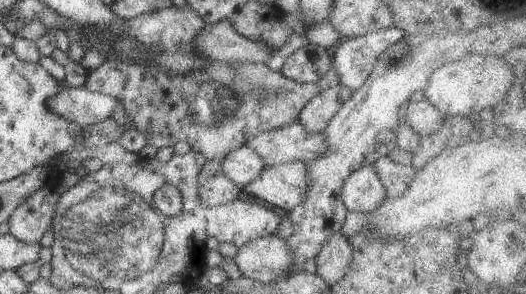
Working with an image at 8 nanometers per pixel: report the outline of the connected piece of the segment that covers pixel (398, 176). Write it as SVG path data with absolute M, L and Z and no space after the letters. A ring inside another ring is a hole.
M387 156L380 157L373 164L381 183L385 186L386 197L391 197L391 199L397 199L407 191L407 186L414 176L413 172L417 170L413 166L406 167L402 164L393 163L387 159Z

